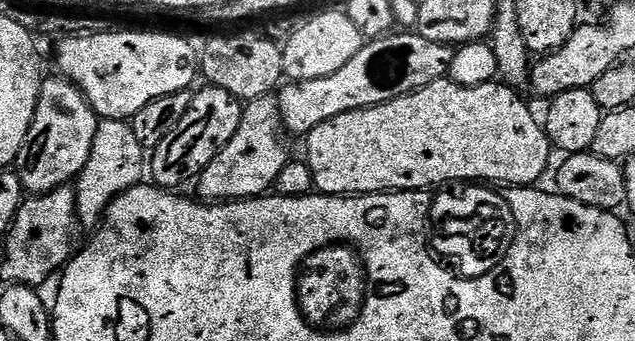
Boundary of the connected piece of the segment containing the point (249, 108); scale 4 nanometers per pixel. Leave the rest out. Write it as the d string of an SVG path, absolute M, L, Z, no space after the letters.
M259 96L248 99L241 107L239 129L235 136L227 140L227 144L207 164L207 168L196 179L195 191L198 199L209 204L218 202L242 202L248 198L259 198L268 195L276 187L279 172L291 161L291 154L281 139L281 107L273 96Z

